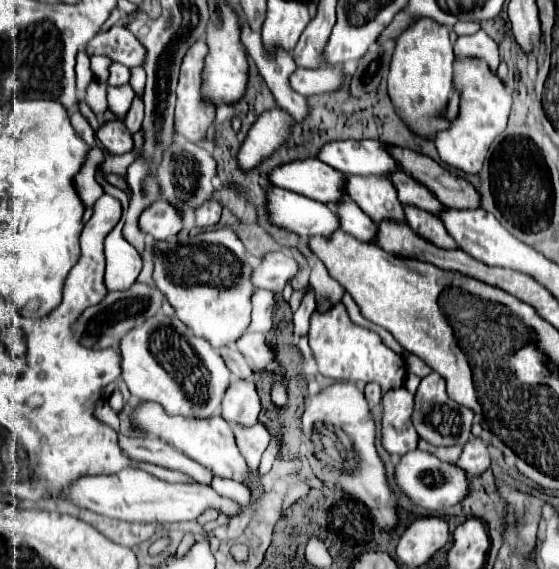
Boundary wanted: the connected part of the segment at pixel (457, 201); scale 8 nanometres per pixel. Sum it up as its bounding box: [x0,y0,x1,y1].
[386,146,480,210]

